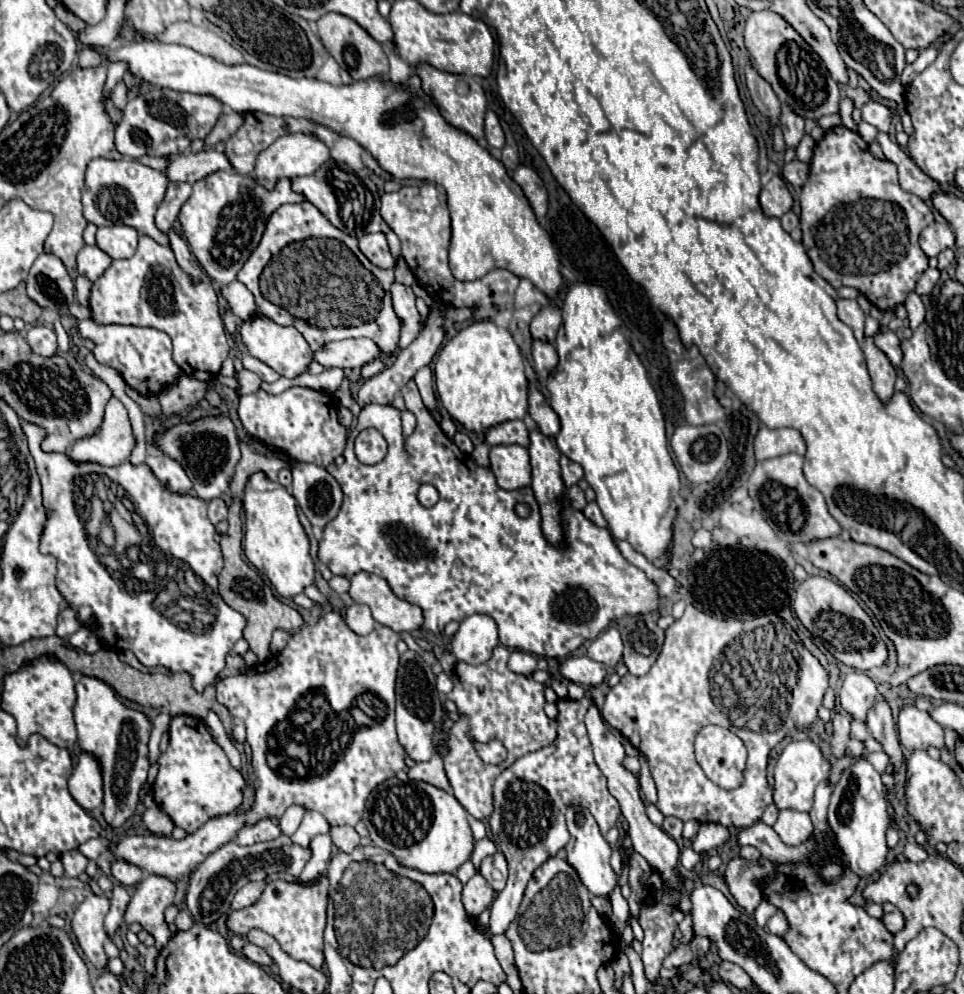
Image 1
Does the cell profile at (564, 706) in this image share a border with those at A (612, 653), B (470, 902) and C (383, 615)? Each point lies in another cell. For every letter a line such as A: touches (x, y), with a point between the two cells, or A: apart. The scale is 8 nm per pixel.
A: apart
B: touches (492, 900)
C: apart

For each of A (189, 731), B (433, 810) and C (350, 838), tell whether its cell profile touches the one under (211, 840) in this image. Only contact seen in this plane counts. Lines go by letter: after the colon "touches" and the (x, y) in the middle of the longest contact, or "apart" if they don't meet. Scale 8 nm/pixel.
A: touches (214, 817)
B: touches (370, 793)
C: touches (343, 825)

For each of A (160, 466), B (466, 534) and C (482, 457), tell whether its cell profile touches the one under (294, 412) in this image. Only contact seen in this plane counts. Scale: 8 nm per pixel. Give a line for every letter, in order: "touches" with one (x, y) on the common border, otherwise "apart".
A: apart
B: touches (345, 444)
C: apart

